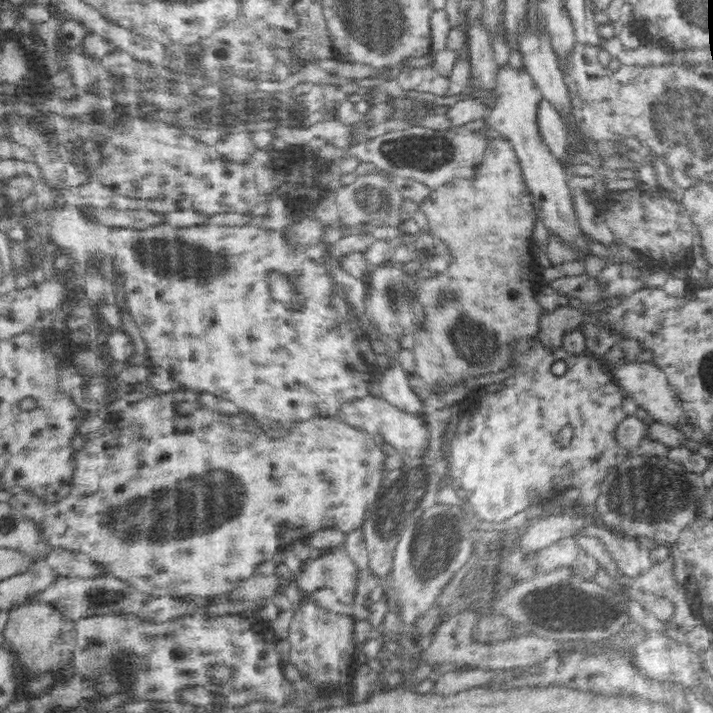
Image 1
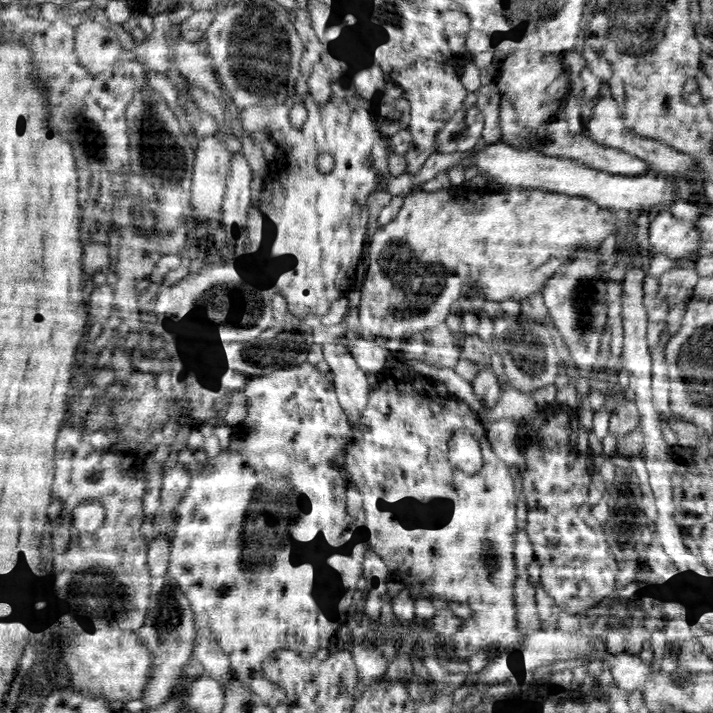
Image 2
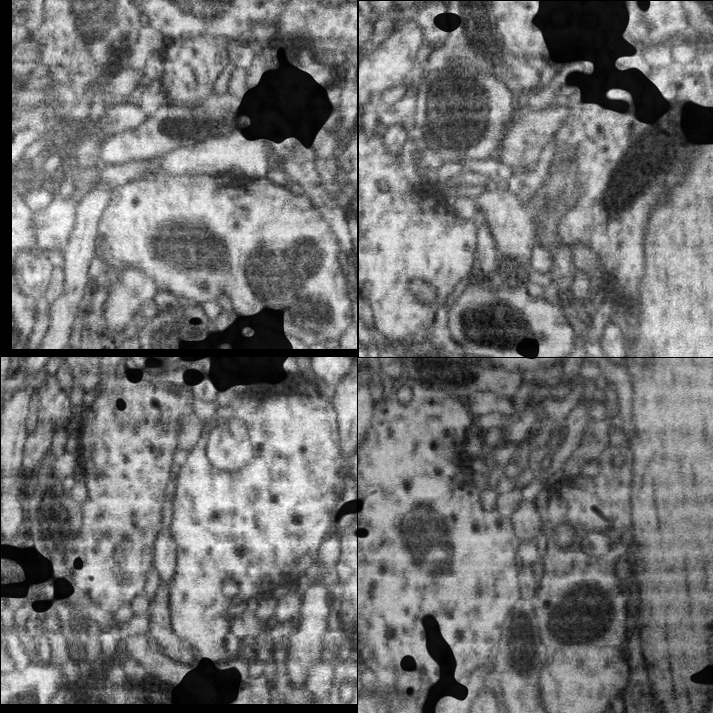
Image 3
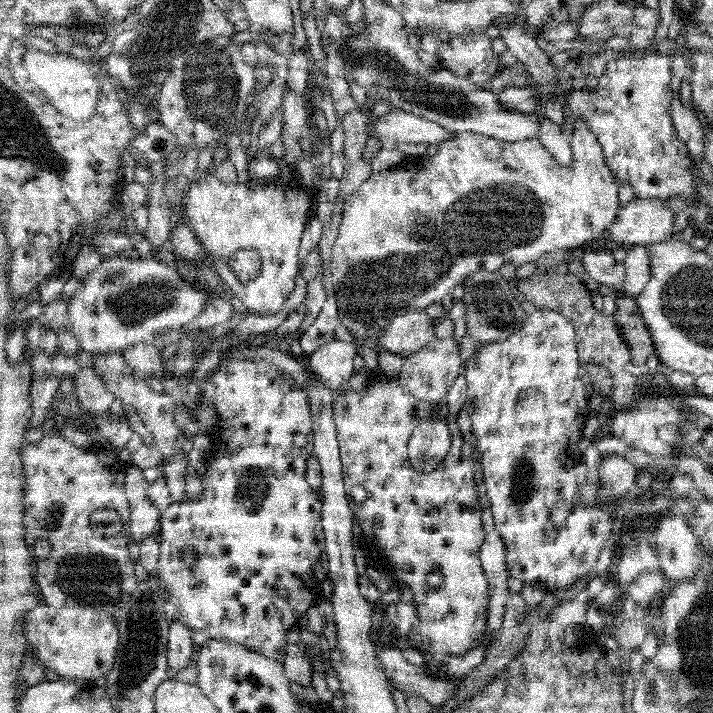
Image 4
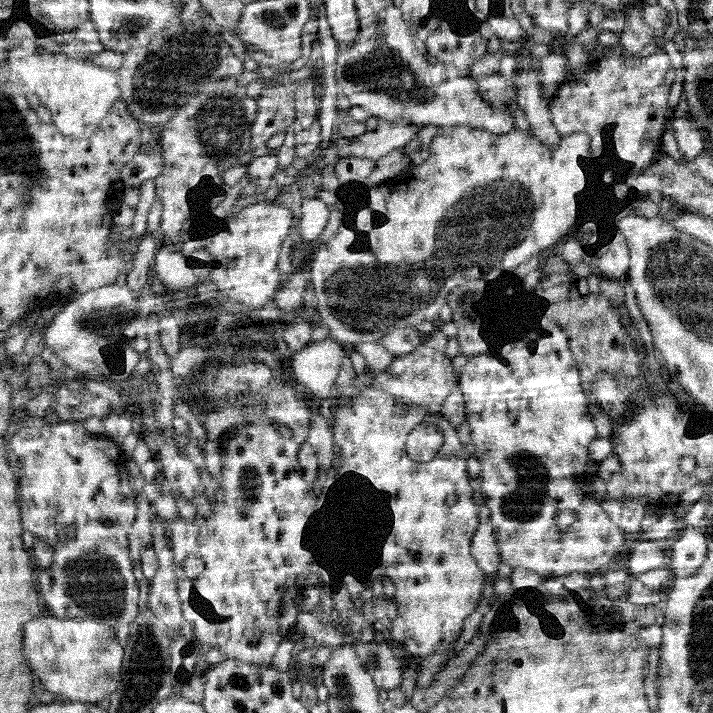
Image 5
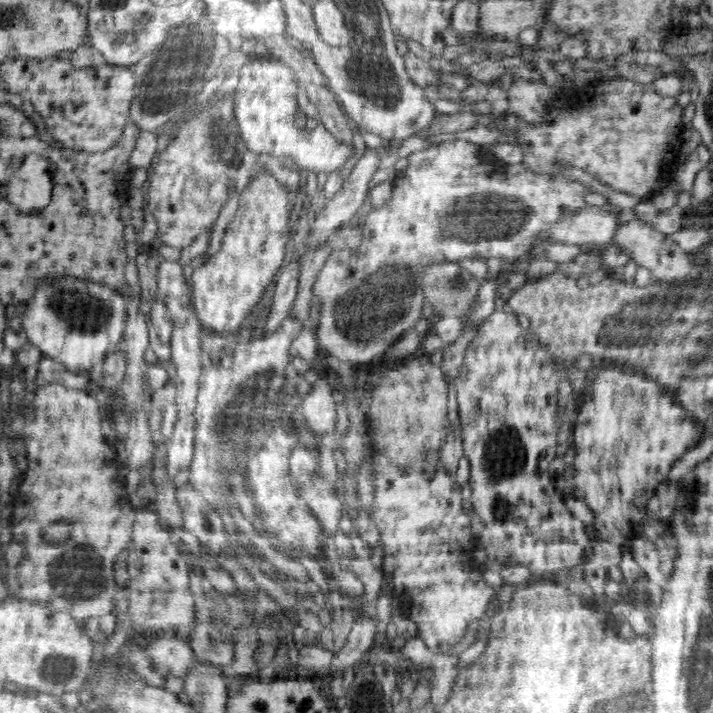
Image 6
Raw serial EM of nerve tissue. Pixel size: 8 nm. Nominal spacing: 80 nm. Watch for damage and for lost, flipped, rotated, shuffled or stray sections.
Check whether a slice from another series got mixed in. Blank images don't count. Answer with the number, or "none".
none

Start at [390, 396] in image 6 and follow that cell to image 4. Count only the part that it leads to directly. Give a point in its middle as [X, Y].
[432, 373]

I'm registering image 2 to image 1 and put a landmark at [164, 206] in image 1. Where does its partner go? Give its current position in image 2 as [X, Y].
[537, 554]

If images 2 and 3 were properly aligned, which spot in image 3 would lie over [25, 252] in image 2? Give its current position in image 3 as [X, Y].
[689, 288]

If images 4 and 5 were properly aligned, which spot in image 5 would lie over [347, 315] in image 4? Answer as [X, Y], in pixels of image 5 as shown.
[333, 310]

